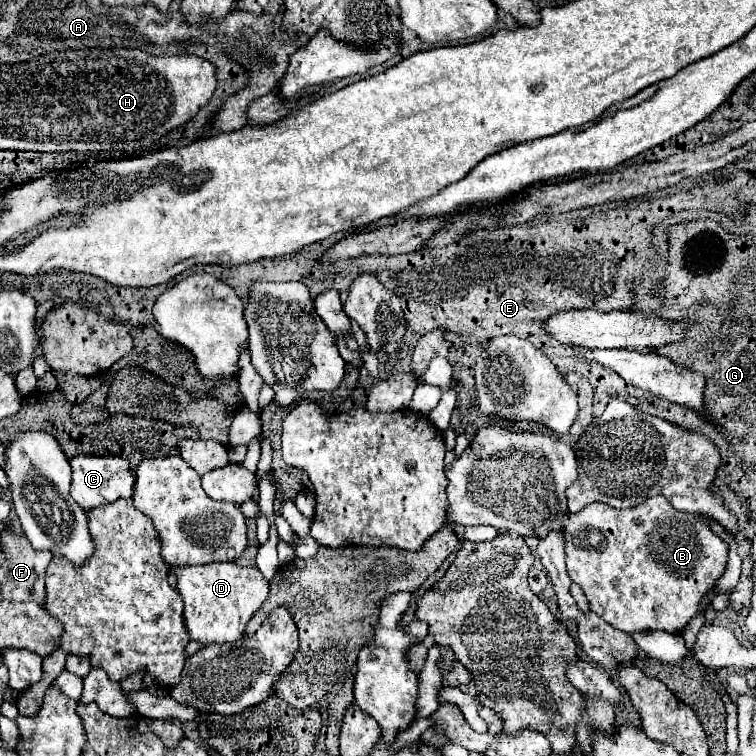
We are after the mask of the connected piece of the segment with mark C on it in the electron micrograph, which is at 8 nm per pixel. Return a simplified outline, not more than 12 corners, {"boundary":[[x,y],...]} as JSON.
{"boundary":[[77,455],[71,497],[85,509],[131,497],[117,455]]}

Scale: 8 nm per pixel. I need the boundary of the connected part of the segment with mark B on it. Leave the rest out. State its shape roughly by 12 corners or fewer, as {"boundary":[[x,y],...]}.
{"boundary":[[661,495],[567,515],[569,577],[625,633],[681,633],[727,543]]}

